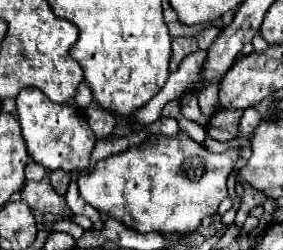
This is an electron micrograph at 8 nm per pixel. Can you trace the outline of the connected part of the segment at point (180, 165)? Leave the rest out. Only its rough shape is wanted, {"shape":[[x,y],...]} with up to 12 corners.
{"shape":[[151,136],[95,164],[81,198],[135,232],[215,216],[239,150]]}

